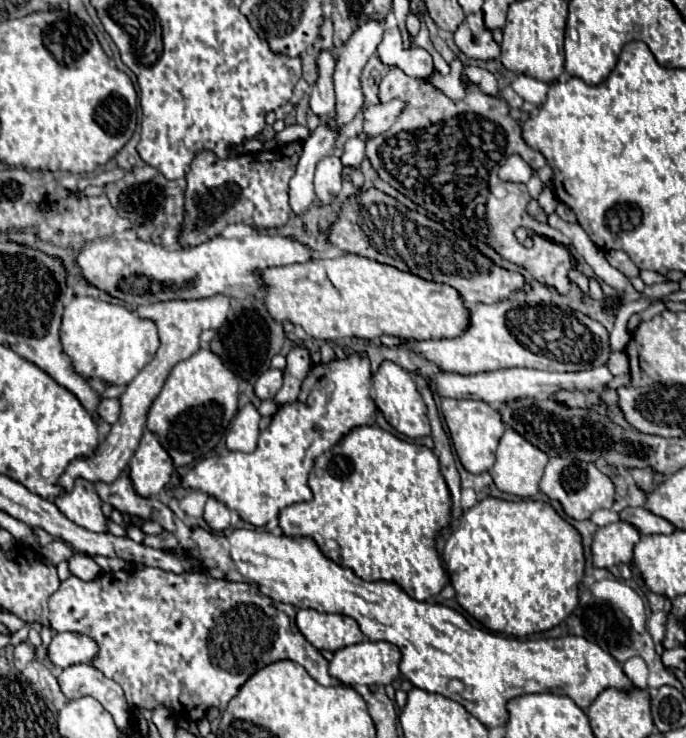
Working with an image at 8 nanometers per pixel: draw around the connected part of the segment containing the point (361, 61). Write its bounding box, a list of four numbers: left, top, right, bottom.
[333,19,383,127]

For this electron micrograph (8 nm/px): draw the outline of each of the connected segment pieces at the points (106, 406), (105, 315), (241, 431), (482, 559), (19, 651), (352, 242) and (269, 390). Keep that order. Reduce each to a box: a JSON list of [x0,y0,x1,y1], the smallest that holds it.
[[99,399,121,425],[61,297,159,385],[227,405,261,453],[441,497,585,637],[13,643,35,671],[329,189,525,303],[255,369,283,401]]

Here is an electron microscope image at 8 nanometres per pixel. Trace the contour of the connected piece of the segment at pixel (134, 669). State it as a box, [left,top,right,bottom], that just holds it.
[49,567,343,721]

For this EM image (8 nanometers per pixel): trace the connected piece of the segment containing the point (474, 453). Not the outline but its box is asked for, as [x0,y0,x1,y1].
[441,397,505,473]

